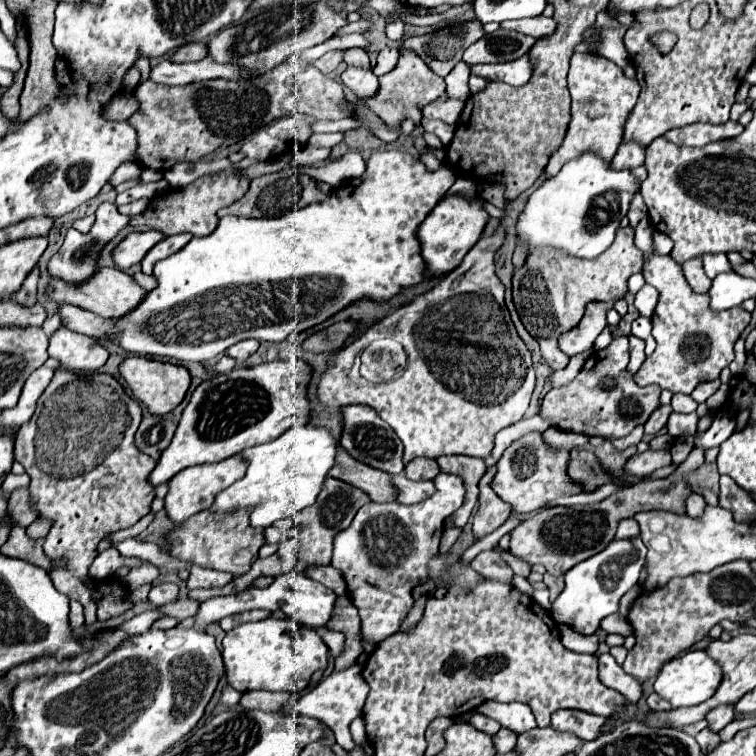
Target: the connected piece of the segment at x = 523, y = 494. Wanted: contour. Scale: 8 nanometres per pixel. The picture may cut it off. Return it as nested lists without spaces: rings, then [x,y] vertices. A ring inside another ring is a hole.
[[[527,434],[521,440],[515,440],[499,458],[497,474],[491,486],[499,494],[499,498],[503,498],[507,504],[513,506],[515,512],[533,514],[545,508],[547,502],[553,502],[555,498],[585,492],[585,486],[581,486],[581,482],[569,478],[567,468],[569,468],[569,452],[551,452],[547,450],[545,444],[541,444],[539,434]],[[523,460],[525,464],[529,464],[529,472],[523,472]]]

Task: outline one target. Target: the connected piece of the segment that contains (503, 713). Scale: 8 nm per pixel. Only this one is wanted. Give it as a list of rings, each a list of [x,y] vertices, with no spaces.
[[[485,702],[477,708],[479,712],[487,714],[489,718],[497,720],[503,728],[515,730],[517,734],[527,732],[531,728],[535,728],[535,718],[533,712],[529,710],[529,706],[521,704],[521,702],[509,702],[509,704],[499,704],[499,702]]]

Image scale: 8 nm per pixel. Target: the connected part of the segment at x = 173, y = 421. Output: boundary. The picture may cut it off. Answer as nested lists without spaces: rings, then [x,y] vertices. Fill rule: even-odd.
[[[165,414],[165,416],[145,416],[135,432],[135,446],[149,454],[153,460],[161,456],[161,452],[169,446],[173,432],[177,426],[177,416]]]

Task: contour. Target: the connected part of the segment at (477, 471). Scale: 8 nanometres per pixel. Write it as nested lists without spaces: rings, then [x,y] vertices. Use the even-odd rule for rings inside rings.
[[[441,456],[437,458],[437,464],[441,472],[445,474],[457,474],[465,482],[467,498],[463,506],[453,514],[455,516],[455,526],[465,526],[473,508],[477,506],[479,498],[479,480],[485,474],[485,462],[481,458],[469,458],[469,456]]]

